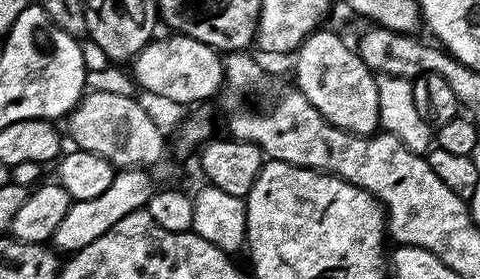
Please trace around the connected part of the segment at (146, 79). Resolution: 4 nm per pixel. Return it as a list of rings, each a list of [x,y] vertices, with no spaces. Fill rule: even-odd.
[[[176,32],[168,35],[170,38],[154,37],[136,56],[131,59],[133,78],[149,94],[157,98],[166,98],[177,106],[189,106],[192,102],[205,102],[216,96],[225,86],[225,59],[215,48],[203,44],[186,34]]]

